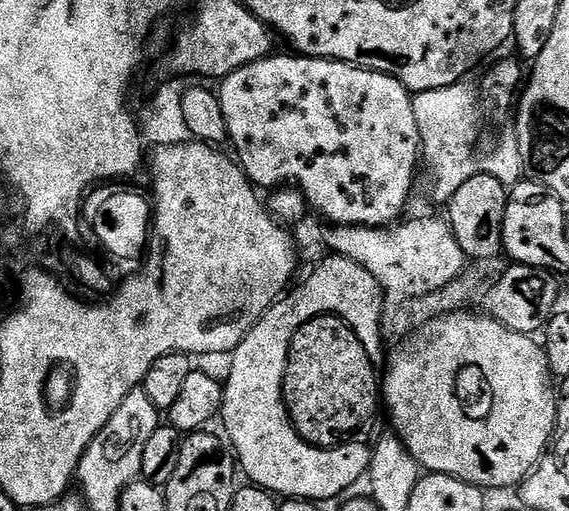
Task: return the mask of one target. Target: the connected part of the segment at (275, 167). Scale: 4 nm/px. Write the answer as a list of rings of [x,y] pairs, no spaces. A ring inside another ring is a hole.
[[[274,54],[268,60],[257,60],[254,64],[235,70],[226,80],[220,81],[219,95],[223,106],[225,128],[229,131],[228,143],[237,147],[237,152],[235,151],[237,163],[258,189],[276,190],[282,186],[296,186],[305,195],[310,209],[314,213],[326,216],[325,220],[330,225],[358,224],[373,228],[396,225],[405,216],[403,214],[409,204],[409,195],[413,192],[413,179],[417,176],[417,168],[419,172],[421,154],[419,125],[415,122],[413,97],[409,89],[404,88],[395,77],[382,72],[373,72],[370,68],[357,68],[354,64],[344,64],[338,60],[315,60],[311,56],[288,55]]]

